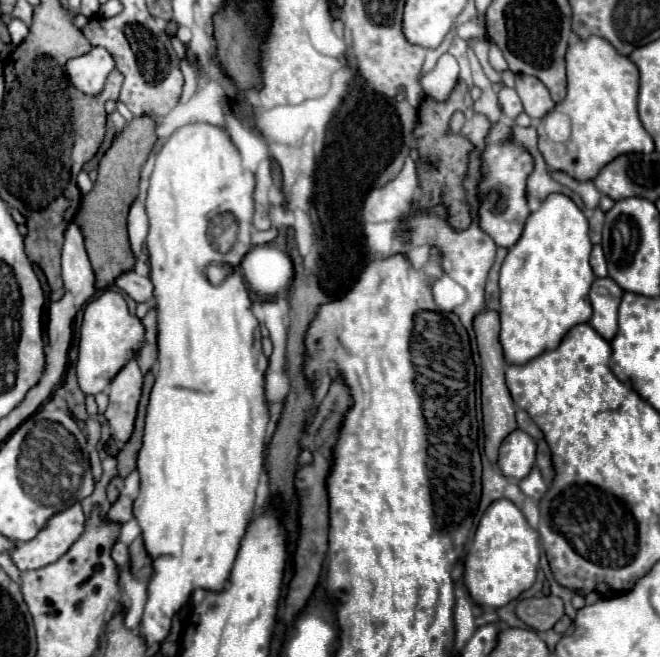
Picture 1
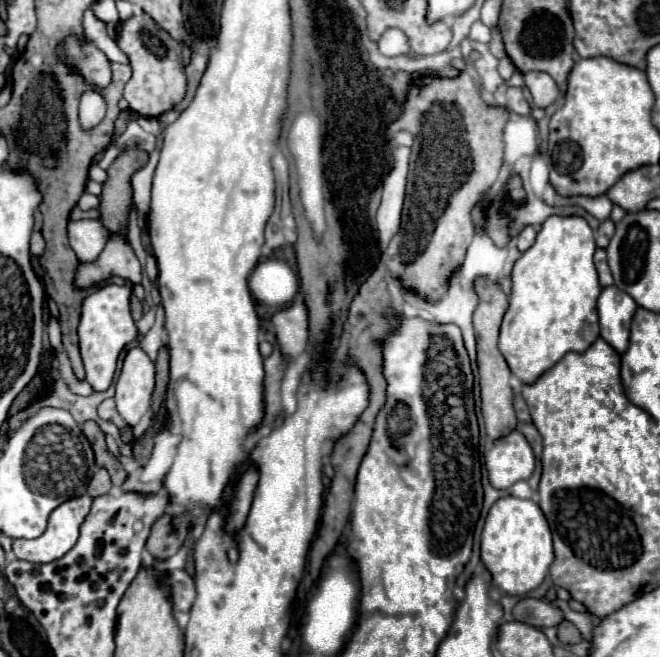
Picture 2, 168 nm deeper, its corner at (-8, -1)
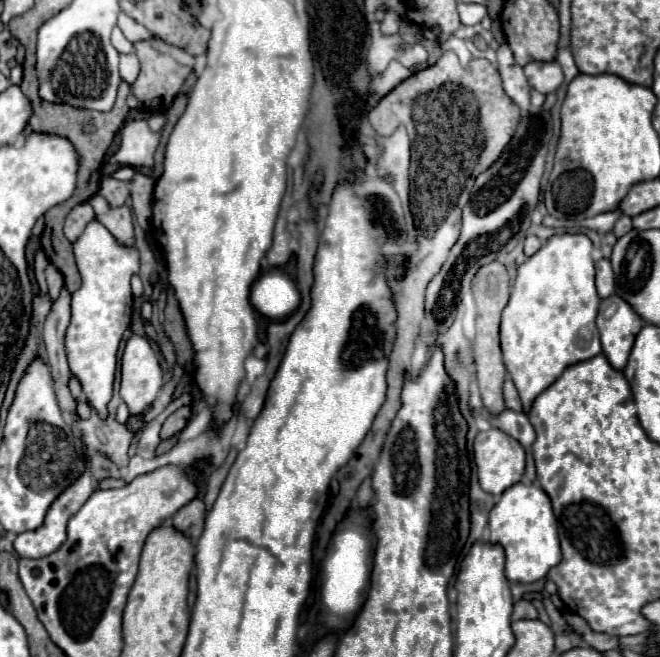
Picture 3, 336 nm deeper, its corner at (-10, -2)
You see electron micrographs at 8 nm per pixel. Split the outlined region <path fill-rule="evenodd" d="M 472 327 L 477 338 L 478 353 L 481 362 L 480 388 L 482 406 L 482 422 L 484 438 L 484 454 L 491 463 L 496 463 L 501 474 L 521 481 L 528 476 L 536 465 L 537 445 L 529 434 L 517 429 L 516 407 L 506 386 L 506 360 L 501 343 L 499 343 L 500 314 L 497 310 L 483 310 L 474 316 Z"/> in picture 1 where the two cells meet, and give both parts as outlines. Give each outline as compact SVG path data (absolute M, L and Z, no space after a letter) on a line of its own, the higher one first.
M483 310L474 316L472 327L477 338L478 353L481 362L480 388L482 406L482 422L484 438L484 454L491 463L496 463L498 451L503 439L517 429L516 407L506 386L506 360L501 343L499 343L500 314L497 310Z
M516 429L503 439L496 466L503 476L521 481L536 465L536 450L534 438Z

